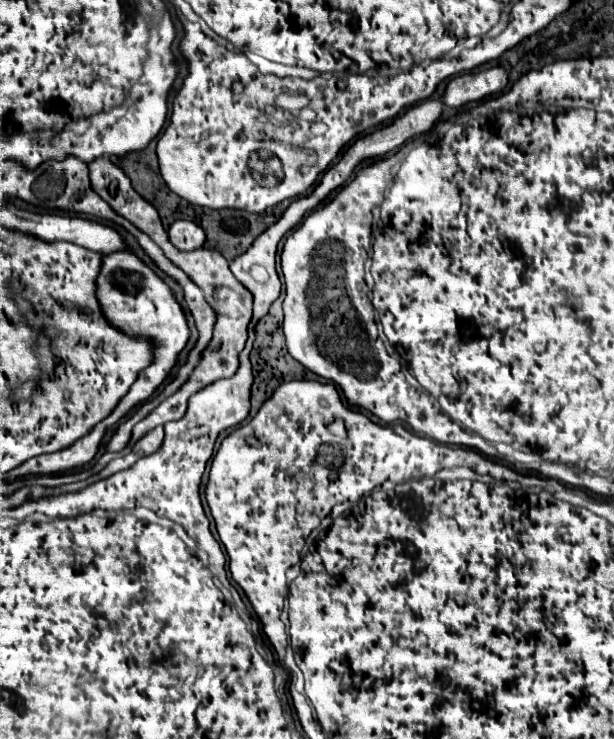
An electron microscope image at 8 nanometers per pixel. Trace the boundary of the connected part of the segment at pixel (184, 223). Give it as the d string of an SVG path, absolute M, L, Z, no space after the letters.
M176 220L170 230L168 230L170 242L178 248L178 250L196 250L204 244L206 236L204 230L188 220Z

